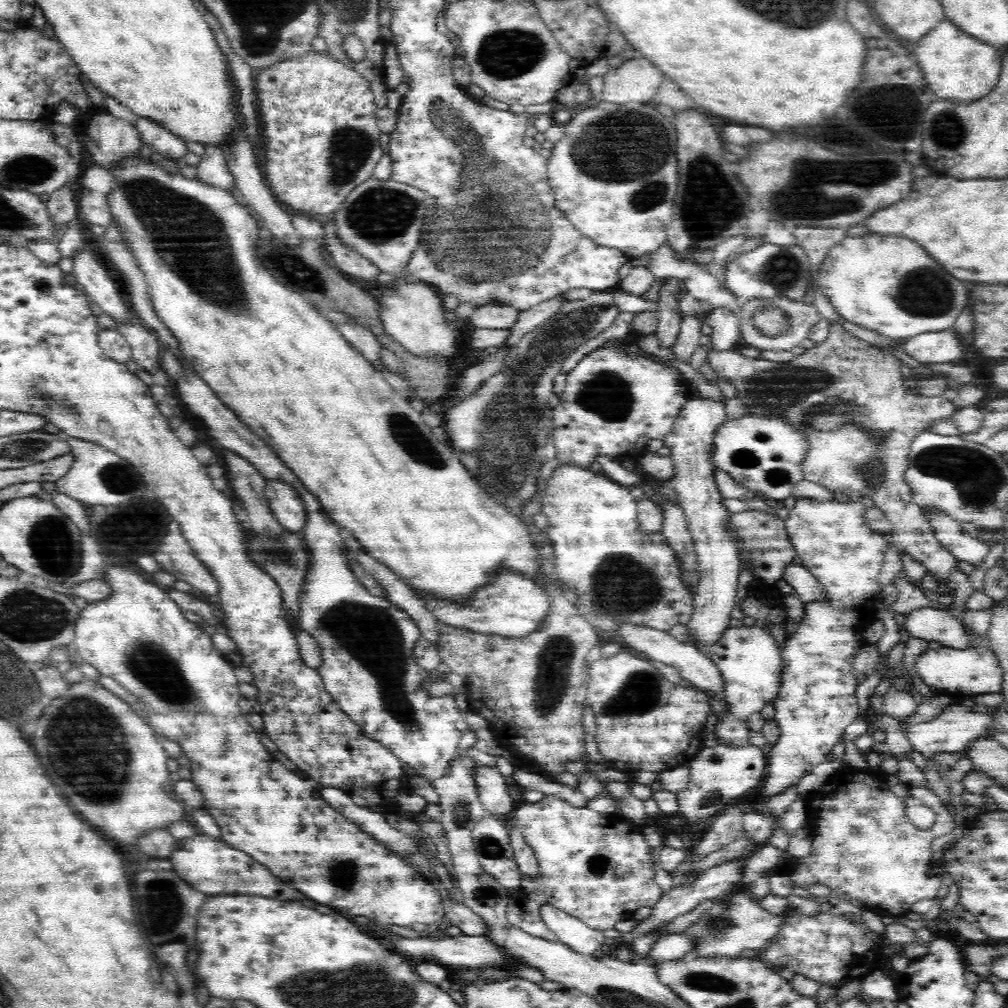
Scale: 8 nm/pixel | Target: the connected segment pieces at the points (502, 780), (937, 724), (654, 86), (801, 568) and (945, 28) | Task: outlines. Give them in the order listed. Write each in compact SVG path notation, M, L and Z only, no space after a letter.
M476 766L474 775L476 775L480 803L486 813L493 817L511 815L514 811L514 802L508 793L506 778L498 768Z
M960 703L949 705L942 714L938 714L934 720L919 724L903 725L904 734L907 736L913 750L923 754L927 760L932 760L932 756L940 752L958 752L968 744L968 740L986 734L988 728L993 723L993 712L980 709L967 709Z
M647 57L640 58L640 60L632 60L632 62L626 62L626 64L623 63L617 69L610 68L603 77L603 88L600 98L602 101L610 104L648 102L648 100L653 100L656 96L657 90L665 77L662 74L663 72L656 70L654 64Z
M790 563L783 570L783 579L795 589L804 605L820 601L821 597L824 597L824 587L803 564Z
M945 19L920 38L912 51L917 65L937 98L949 98L959 104L968 104L985 93L992 92L1000 76L1000 50L987 41L962 32L952 21Z

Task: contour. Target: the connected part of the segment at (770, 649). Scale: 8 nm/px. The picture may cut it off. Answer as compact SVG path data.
M747 622L743 627L726 628L724 636L708 647L708 656L720 669L724 679L724 699L727 702L726 717L724 721L715 721L710 727L719 737L719 744L728 746L750 745L750 729L746 722L750 714L759 712L766 704L773 704L774 698L780 692L781 666L780 647L772 634Z

